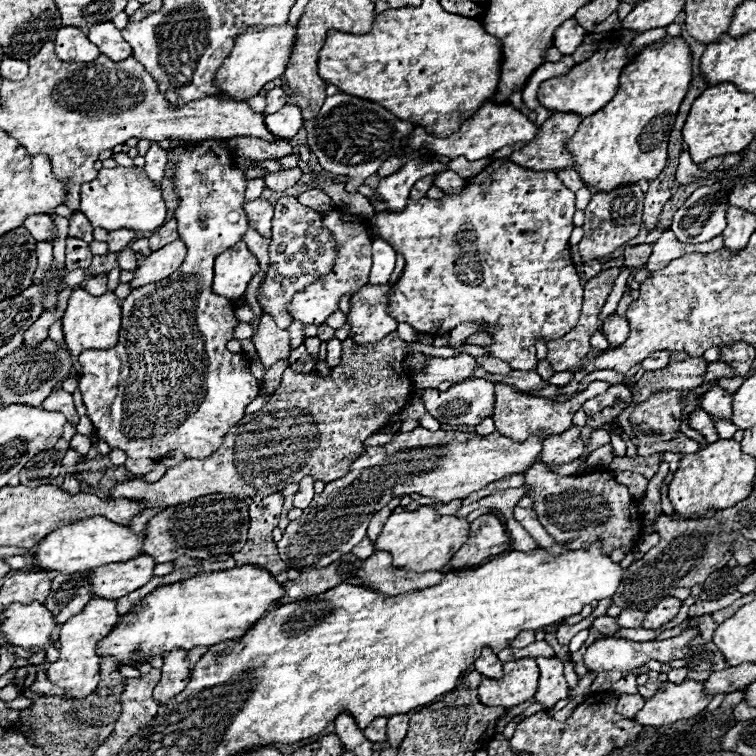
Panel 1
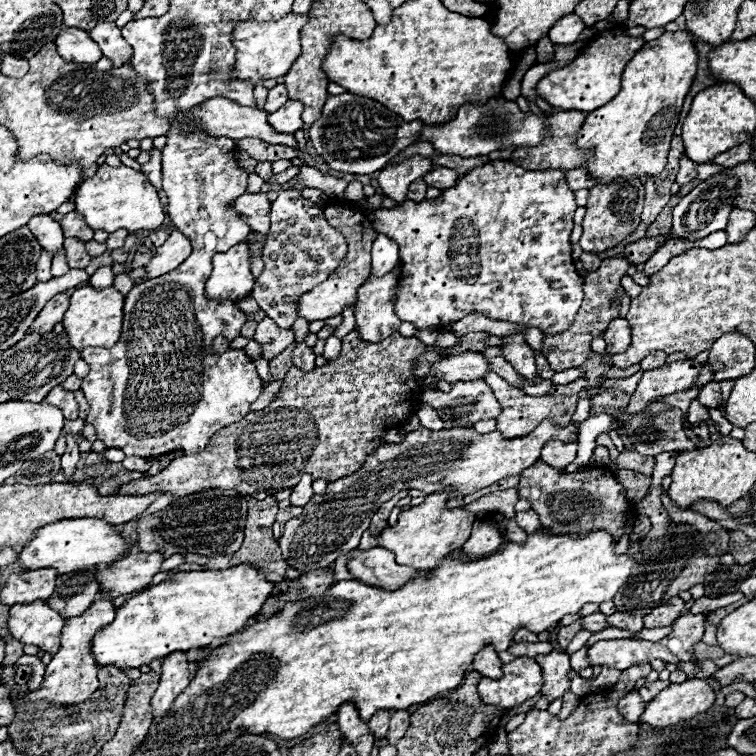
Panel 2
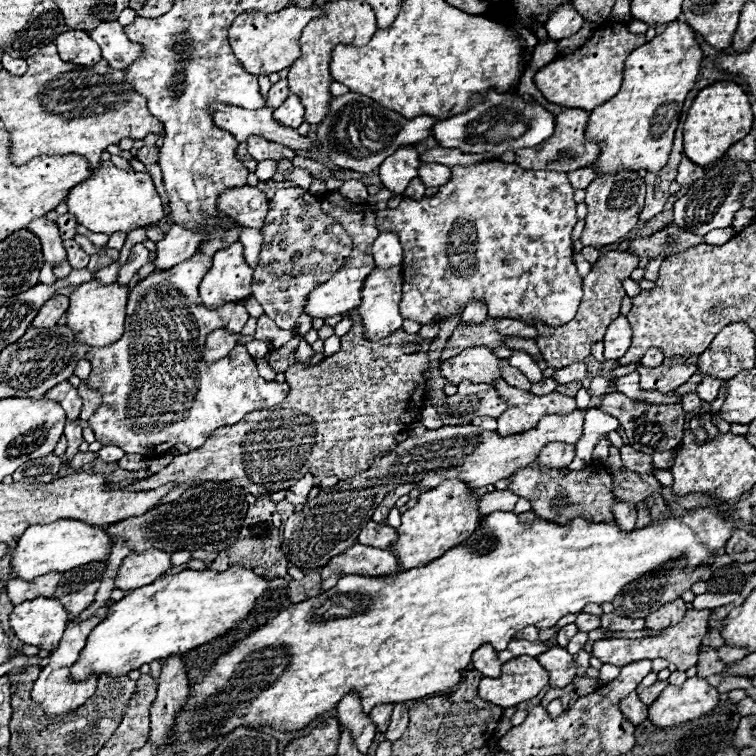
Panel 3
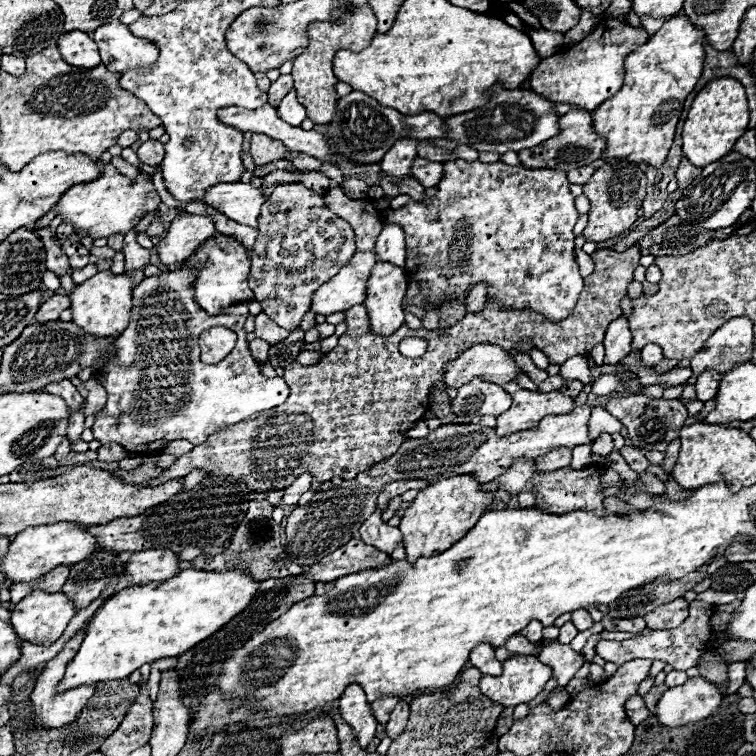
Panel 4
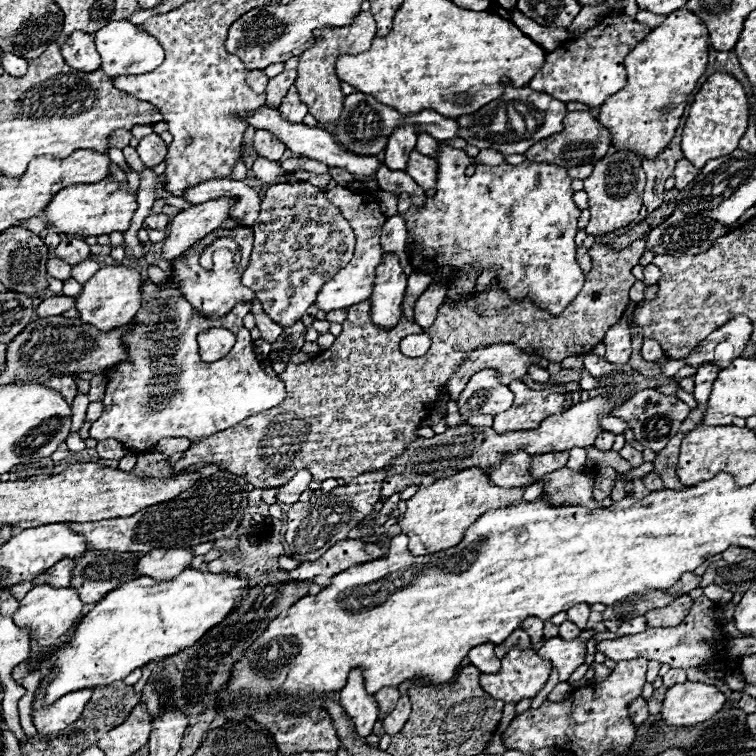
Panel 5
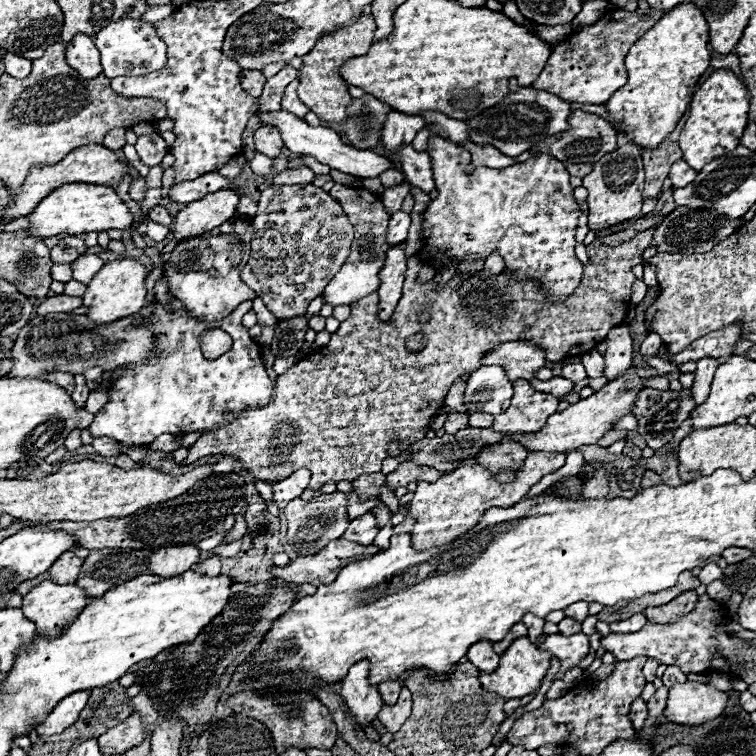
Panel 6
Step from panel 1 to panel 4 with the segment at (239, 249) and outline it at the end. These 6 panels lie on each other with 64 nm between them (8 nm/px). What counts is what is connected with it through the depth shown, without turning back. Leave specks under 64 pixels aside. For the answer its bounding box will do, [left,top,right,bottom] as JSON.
[182,232,254,314]

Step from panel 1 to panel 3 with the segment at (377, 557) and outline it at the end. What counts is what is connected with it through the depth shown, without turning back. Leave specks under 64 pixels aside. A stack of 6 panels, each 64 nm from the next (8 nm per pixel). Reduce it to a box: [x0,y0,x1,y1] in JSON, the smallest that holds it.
[318,544,400,580]

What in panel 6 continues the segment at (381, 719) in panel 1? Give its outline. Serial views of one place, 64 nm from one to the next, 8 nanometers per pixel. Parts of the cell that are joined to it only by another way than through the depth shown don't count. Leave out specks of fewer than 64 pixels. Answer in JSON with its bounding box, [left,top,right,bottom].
[378,680,402,704]

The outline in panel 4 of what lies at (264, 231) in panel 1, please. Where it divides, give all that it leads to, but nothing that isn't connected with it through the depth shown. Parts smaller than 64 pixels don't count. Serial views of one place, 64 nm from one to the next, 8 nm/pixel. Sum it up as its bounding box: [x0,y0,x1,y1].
[202,182,266,228]

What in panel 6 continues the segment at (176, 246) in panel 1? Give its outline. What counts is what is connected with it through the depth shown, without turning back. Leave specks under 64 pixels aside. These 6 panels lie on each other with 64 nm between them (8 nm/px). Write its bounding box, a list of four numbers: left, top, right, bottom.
[174,190,240,240]

